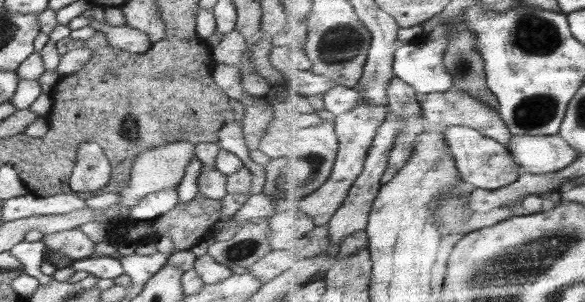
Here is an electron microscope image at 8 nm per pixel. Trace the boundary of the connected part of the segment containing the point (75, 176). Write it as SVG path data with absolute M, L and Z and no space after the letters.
M82 142L77 148L77 161L68 186L76 192L94 192L111 181L111 164L96 142Z

